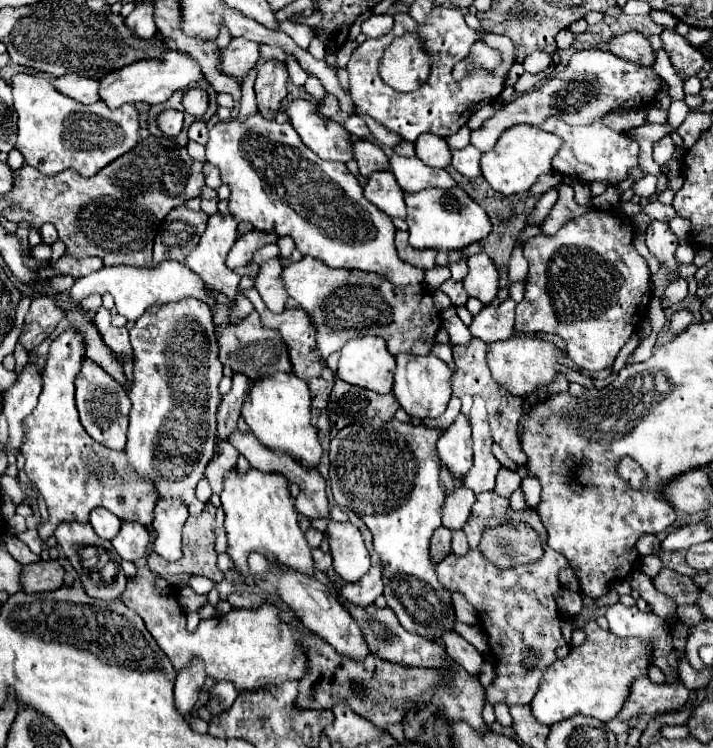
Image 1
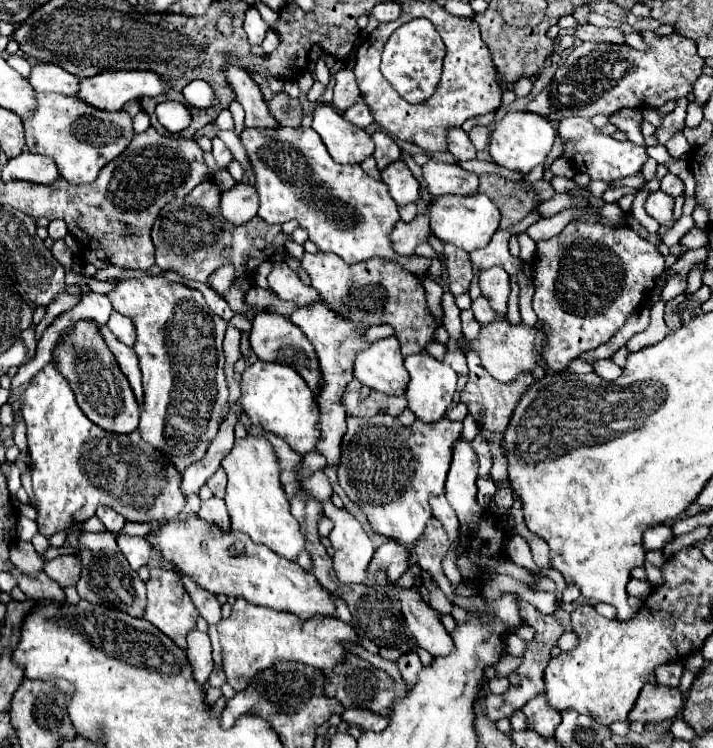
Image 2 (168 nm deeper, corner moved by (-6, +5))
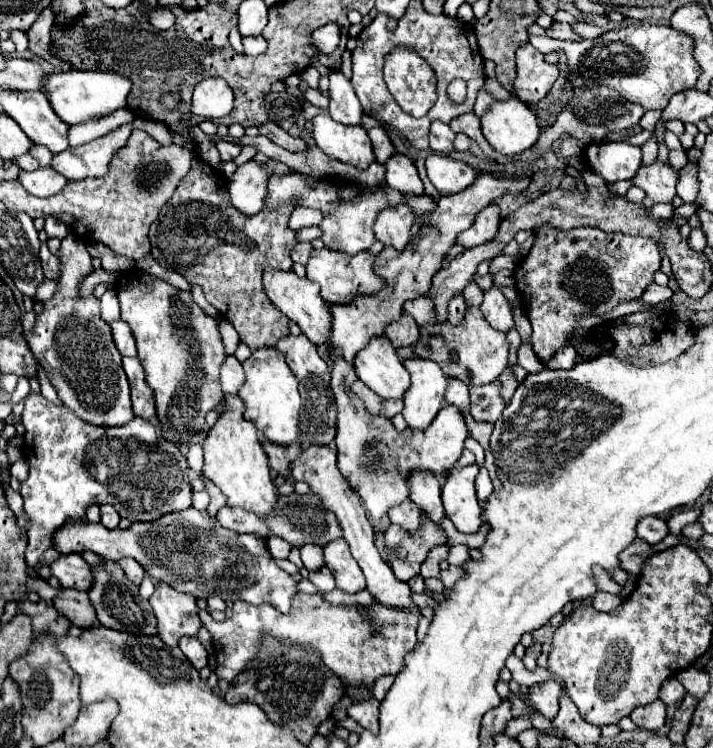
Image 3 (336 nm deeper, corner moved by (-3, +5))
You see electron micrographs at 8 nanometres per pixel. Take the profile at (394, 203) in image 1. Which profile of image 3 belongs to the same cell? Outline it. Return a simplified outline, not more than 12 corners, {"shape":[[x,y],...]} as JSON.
{"shape":[[404,154],[386,162],[386,184],[402,194],[422,194],[414,162]]}

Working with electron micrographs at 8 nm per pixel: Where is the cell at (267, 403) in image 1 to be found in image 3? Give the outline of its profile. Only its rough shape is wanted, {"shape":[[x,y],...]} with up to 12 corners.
{"shape":[[274,348],[242,362],[244,418],[300,442],[298,380]]}

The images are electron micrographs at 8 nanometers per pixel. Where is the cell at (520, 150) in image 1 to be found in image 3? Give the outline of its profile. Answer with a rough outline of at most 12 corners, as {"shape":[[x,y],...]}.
{"shape":[[514,96],[482,116],[482,134],[500,154],[536,144],[536,114]]}

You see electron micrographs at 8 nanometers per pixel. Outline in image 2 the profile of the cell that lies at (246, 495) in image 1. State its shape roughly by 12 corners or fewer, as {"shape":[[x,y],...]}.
{"shape":[[265,436],[221,468],[231,530],[295,560],[305,548]]}

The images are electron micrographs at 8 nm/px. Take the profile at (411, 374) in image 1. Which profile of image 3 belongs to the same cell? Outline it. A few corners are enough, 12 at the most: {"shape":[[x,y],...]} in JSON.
{"shape":[[410,358],[404,394],[410,428],[426,428],[446,404],[446,374]]}

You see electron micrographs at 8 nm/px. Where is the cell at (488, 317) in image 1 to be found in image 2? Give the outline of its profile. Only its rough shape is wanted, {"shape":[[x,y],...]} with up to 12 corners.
{"shape":[[485,296],[473,300],[471,310],[483,326],[497,318]]}

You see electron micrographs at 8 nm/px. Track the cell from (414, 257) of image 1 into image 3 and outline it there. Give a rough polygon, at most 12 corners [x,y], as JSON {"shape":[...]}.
{"shape":[[384,208],[374,224],[376,240],[404,250],[412,240],[414,210]]}

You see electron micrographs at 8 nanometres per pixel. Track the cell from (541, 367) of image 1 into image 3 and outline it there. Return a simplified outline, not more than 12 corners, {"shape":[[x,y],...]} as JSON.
{"shape":[[478,308],[420,328],[414,352],[446,376],[490,384],[510,342]]}

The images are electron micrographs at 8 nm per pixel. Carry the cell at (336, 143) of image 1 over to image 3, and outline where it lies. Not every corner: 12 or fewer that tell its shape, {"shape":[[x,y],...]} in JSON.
{"shape":[[328,114],[312,126],[316,146],[356,168],[376,160],[362,126]]}

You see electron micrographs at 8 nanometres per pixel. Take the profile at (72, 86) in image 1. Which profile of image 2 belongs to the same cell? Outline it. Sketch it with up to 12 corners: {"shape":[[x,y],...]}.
{"shape":[[35,64],[29,82],[37,92],[75,96],[79,78],[55,64]]}

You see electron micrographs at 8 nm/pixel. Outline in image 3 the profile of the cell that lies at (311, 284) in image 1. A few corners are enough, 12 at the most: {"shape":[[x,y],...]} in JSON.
{"shape":[[312,250],[308,280],[328,304],[388,288],[370,252]]}

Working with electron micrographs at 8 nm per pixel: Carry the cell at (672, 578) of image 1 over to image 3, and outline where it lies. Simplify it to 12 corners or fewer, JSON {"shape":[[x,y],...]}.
{"shape":[[636,538],[622,554],[620,562],[632,576],[642,574],[652,546]]}

